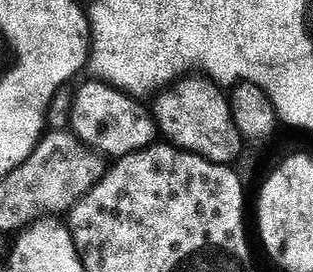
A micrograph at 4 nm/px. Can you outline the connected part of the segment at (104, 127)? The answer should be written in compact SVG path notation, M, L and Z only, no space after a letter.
M92 82L76 89L73 98L71 131L88 148L100 152L106 158L130 156L139 150L149 148L159 136L156 119L140 99L134 98L107 84Z

